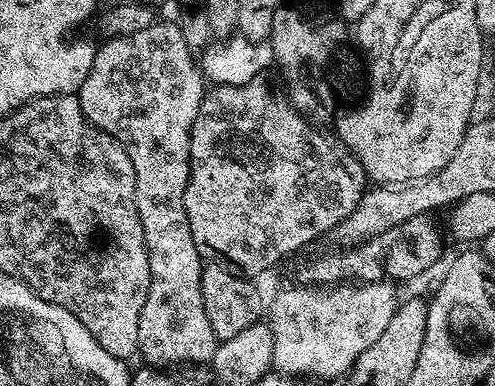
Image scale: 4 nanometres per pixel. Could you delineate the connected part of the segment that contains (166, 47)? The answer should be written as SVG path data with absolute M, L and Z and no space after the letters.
M154 22L151 26L147 26L147 30L139 30L139 34L114 36L106 39L104 41L105 45L102 48L100 45L94 51L91 70L87 74L87 78L83 82L79 93L81 109L86 120L93 127L99 129L100 132L106 132L107 135L114 136L123 146L123 150L127 150L127 158L131 158L131 166L135 166L135 198L133 199L133 203L137 205L137 213L143 226L145 247L149 250L149 269L151 270L151 285L148 287L147 300L143 302L143 311L139 314L139 342L137 343L137 351L140 359L145 359L142 361L146 365L152 366L157 370L169 370L174 366L208 365L212 361L213 355L216 354L219 345L215 331L212 330L211 324L207 320L207 313L205 313L203 308L203 297L200 293L200 274L203 261L199 250L195 250L195 242L191 238L191 230L189 229L187 214L185 213L185 191L187 190L187 182L189 181L189 135L191 134L191 126L199 114L199 106L201 105L201 99L204 98L207 91L207 84L203 79L202 69L199 67L195 55L189 52L183 40L180 27L176 23L173 24Z

